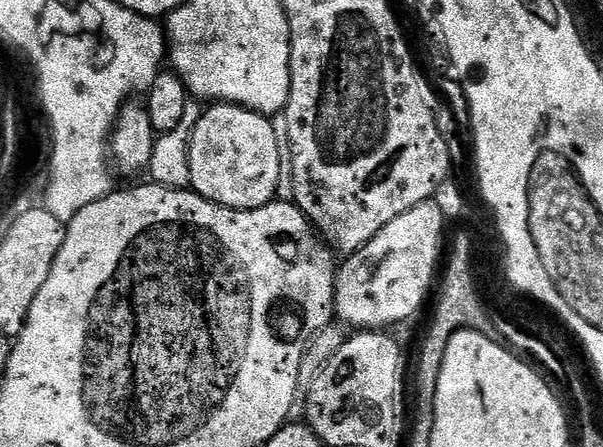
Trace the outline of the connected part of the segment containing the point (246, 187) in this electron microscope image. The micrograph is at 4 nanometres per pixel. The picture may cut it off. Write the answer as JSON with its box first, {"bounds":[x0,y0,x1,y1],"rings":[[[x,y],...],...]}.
{"bounds":[189,103,279,208],"rings":[[[214,103],[202,111],[199,122],[193,131],[193,137],[189,143],[189,157],[191,158],[191,188],[204,200],[213,204],[222,204],[224,208],[262,208],[265,204],[274,203],[279,186],[279,142],[274,121],[270,117],[262,116],[259,112],[252,112],[250,108],[240,108],[237,104]]]}

